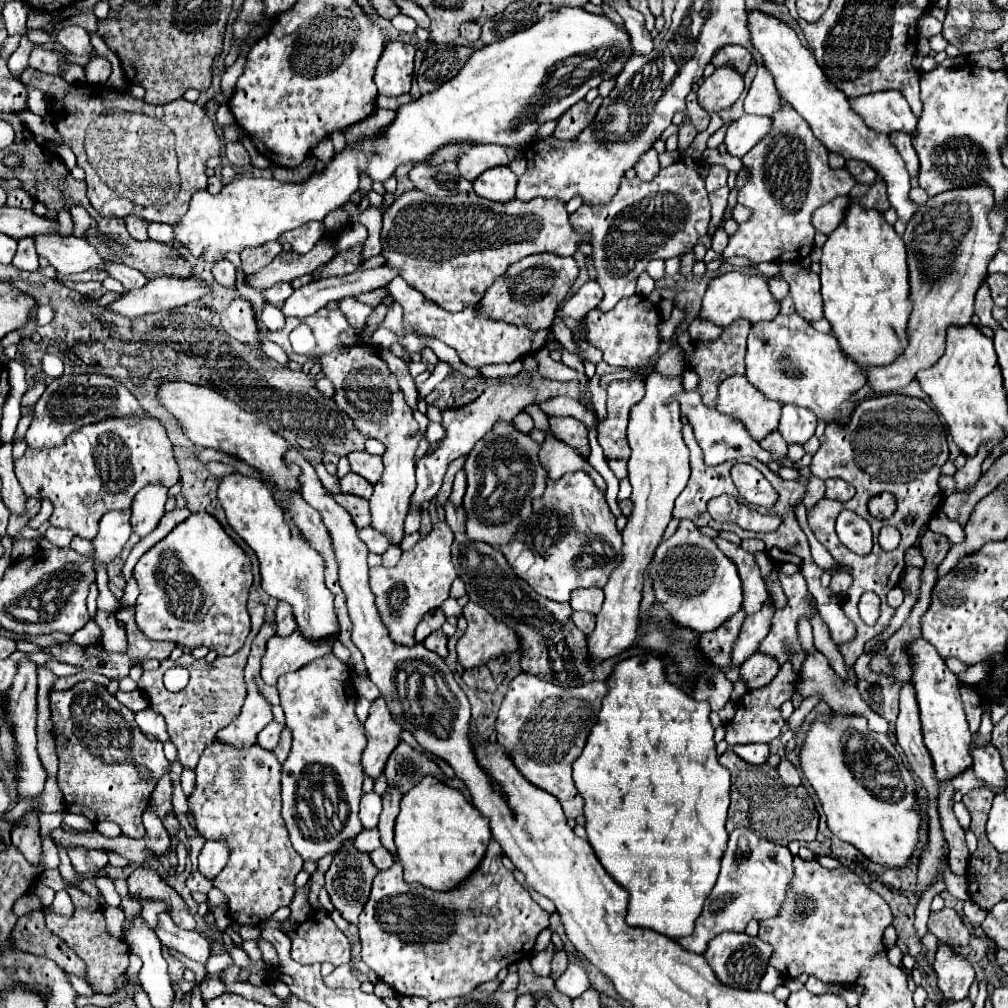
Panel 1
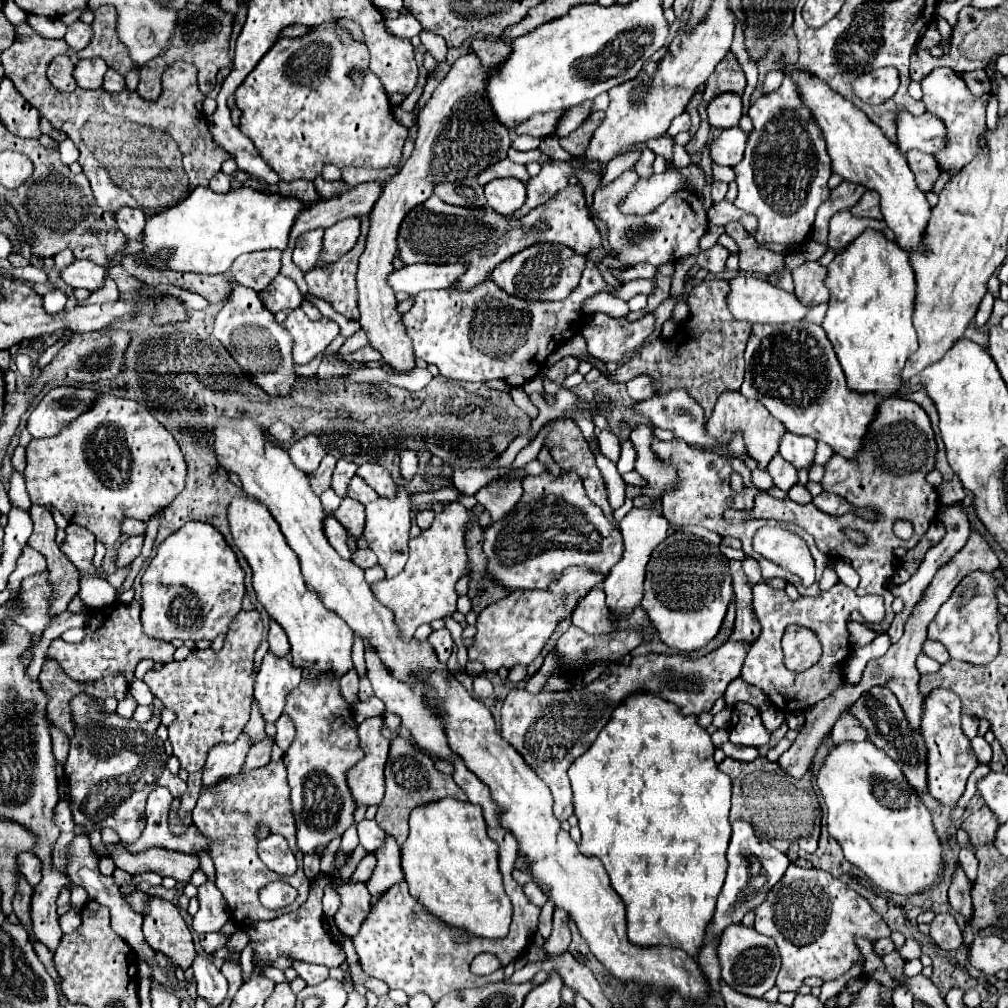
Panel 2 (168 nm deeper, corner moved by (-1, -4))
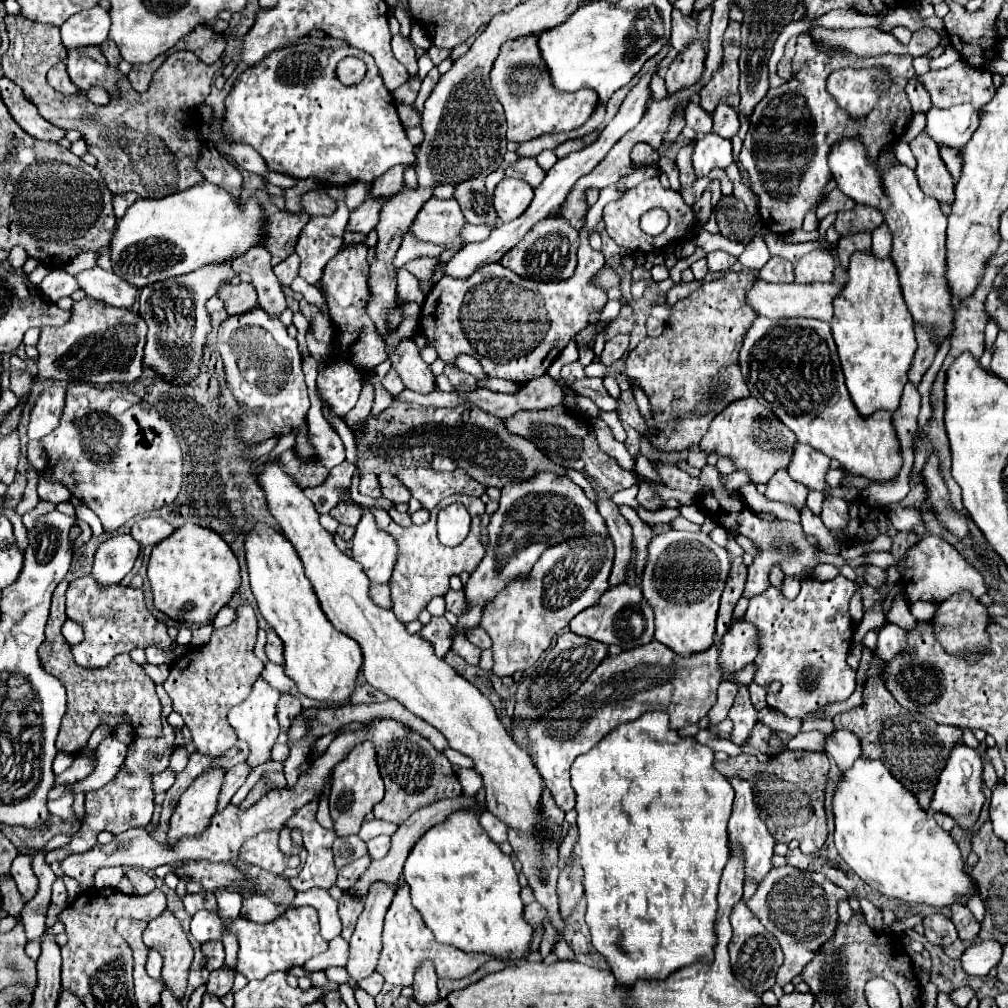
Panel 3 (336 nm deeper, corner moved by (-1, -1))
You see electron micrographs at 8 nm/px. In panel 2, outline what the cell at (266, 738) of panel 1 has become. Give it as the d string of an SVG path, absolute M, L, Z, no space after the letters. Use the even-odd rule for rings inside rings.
M264 739L256 745L250 747L248 755L246 755L246 761L242 765L242 771L248 771L248 769L258 769L258 767L264 767L270 763L270 749L272 749L272 741L274 739Z

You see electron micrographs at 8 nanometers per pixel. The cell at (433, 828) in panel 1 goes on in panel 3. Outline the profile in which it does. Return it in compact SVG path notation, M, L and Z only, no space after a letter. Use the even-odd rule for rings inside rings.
M472 806L470 810L456 810L456 814L450 814L446 822L430 828L430 832L412 846L404 864L404 878L412 888L412 906L420 910L426 926L442 944L456 946L464 952L486 952L494 958L524 958L532 940L532 928L522 918L524 904L520 900L518 874L510 856L490 840L478 818L476 808Z

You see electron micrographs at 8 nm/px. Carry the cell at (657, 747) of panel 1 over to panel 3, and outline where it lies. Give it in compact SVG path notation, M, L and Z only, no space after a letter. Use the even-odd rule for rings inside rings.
M652 710L634 722L620 724L594 750L580 754L570 776L576 792L580 864L588 900L586 924L592 932L592 946L606 956L618 982L666 978L680 966L712 962L716 894L730 856L726 824L734 800L730 782L714 770L714 752L696 738L682 738L678 730L670 730L668 714Z

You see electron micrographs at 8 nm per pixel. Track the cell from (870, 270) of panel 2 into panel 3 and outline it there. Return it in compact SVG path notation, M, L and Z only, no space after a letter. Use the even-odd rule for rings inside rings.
M856 250L850 258L846 272L848 272L848 280L846 280L844 288L840 290L838 298L834 298L834 316L830 320L830 326L832 326L836 346L838 346L848 392L852 396L854 406L858 408L858 412L862 416L868 416L876 410L896 412L902 390L908 382L906 372L908 372L908 368L912 364L912 356L916 352L916 338L914 338L914 328L912 328L914 320L906 308L896 266L890 256L878 258L872 252Z

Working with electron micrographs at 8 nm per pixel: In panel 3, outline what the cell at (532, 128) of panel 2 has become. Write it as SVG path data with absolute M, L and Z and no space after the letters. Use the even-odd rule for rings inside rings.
M522 36L502 44L500 54L494 60L490 80L492 80L492 90L506 112L506 122L508 122L506 138L514 142L532 140L542 134L574 130L590 118L592 110L598 104L598 96L592 90L562 94L552 88L546 66L542 64L538 52L536 36Z

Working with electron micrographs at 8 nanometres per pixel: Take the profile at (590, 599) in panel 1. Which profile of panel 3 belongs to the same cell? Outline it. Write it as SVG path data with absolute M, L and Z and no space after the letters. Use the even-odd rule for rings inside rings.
M638 584L612 586L606 590L606 594L602 594L598 604L590 606L590 610L582 610L582 614L570 620L570 630L574 634L586 636L598 642L606 642L608 646L618 644L624 650L632 650L654 640L654 614L652 614L652 608L646 604Z

